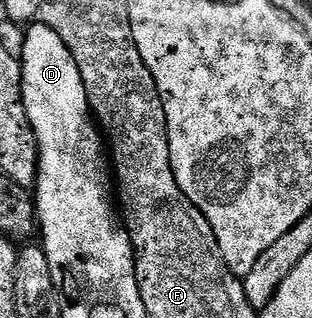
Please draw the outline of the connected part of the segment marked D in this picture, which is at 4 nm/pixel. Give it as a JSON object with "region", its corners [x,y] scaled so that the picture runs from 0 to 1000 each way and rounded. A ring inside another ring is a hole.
{"region":[[[103,72],[87,91],[103,101],[103,116],[74,107],[71,129],[87,135],[90,167],[67,154],[58,167],[58,292],[90,292],[77,368],[103,355],[96,381],[115,381],[109,406],[128,406],[128,437],[115,456],[141,456],[141,557],[119,544],[109,579],[109,670],[141,670],[141,708],[128,720],[154,720],[154,745],[179,733],[179,758],[192,758],[192,720],[205,720],[205,733],[231,733],[231,745],[205,745],[205,758],[244,758],[244,770],[231,770],[231,796],[282,796],[295,821],[321,821],[321,846],[333,846],[333,858],[359,858],[359,871],[391,871],[404,890],[433,887],[436,814],[423,789],[423,755],[378,711],[362,642],[356,651],[337,623],[340,525],[337,516],[330,525],[317,487],[308,484],[327,469],[327,421],[288,365],[263,236],[224,173],[218,138],[154,75]],[[83,192],[90,217],[67,208]]]}

